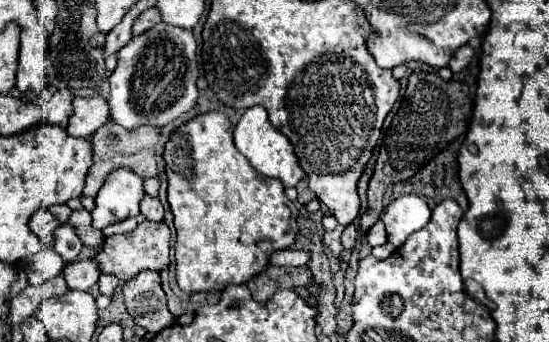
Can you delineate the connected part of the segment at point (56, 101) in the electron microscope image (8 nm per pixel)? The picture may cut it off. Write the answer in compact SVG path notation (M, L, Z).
M68 88L58 90L48 100L48 104L44 104L44 112L46 112L44 122L56 124L56 126L62 126L64 128L68 124L70 114L72 114L72 92Z

